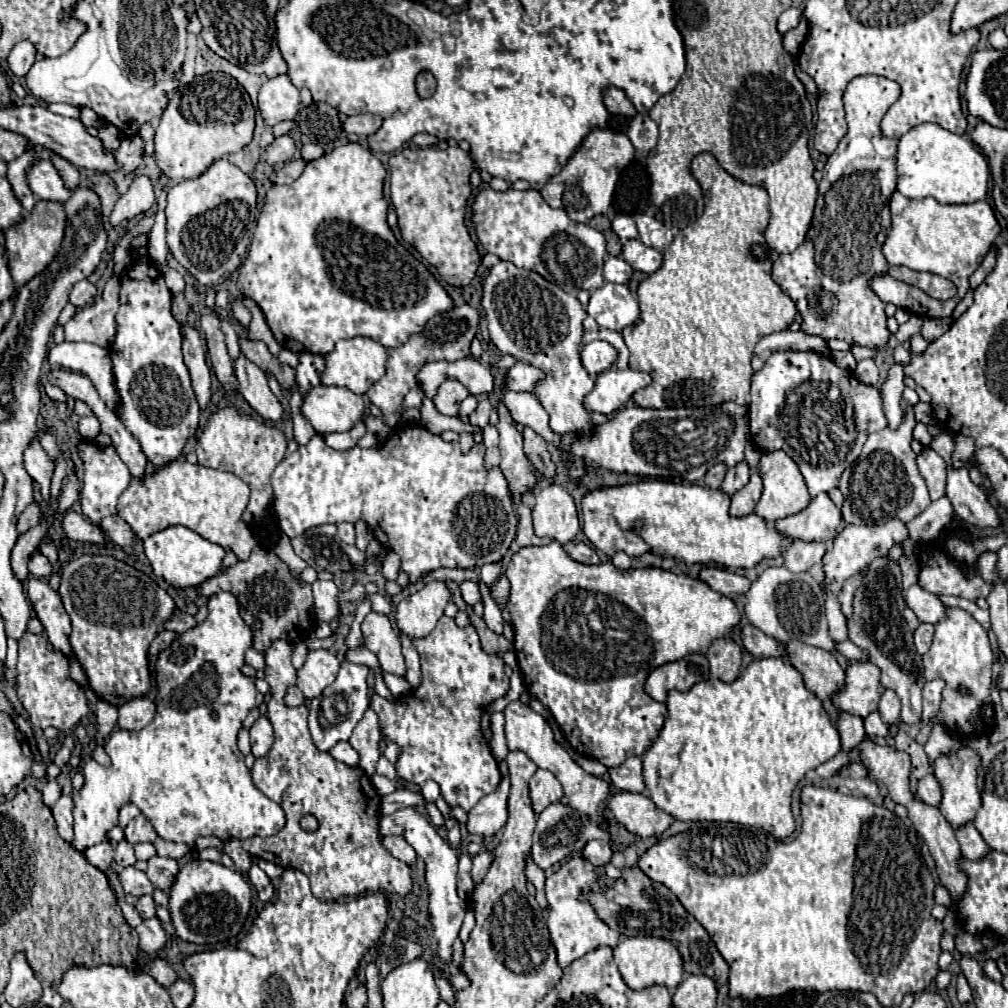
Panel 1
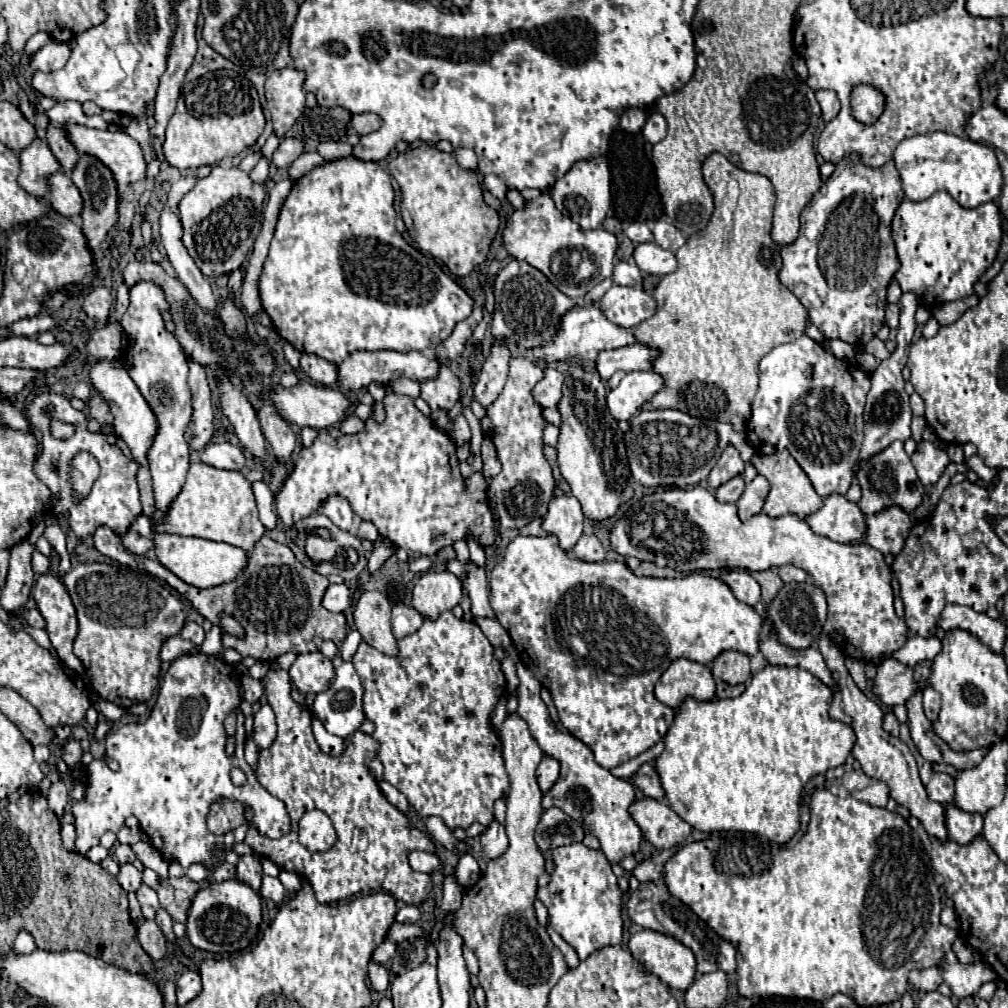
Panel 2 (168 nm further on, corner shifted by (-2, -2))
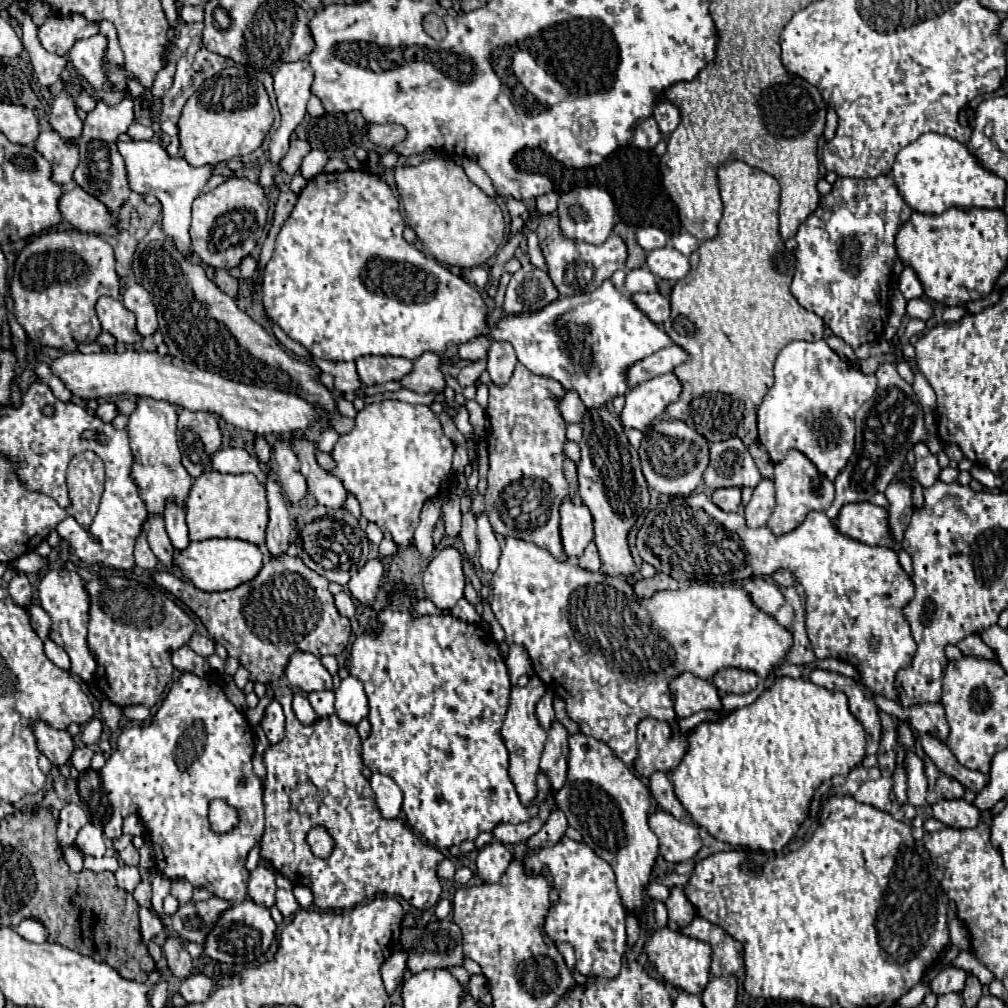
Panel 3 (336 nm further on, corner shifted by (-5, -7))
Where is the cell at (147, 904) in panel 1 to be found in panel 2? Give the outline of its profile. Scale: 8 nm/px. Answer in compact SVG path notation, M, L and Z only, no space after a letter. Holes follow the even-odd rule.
M141 883L139 891L137 891L135 895L137 895L139 903L141 903L143 917L145 917L145 919L153 919L153 917L155 917L155 913L157 913L157 909L159 909L159 899L157 899L157 893L155 893L151 887L147 887L145 883Z

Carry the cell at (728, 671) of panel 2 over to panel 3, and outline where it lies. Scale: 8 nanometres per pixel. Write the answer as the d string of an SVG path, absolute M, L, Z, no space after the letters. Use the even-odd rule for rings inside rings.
M724 668L716 672L712 682L718 686L718 690L724 690L728 694L748 694L758 686L758 676L750 670Z

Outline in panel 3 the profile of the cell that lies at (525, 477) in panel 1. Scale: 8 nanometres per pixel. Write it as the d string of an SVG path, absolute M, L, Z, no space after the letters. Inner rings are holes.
M522 364L516 366L510 382L504 388L498 388L494 384L488 384L488 388L490 388L490 398L486 406L486 416L490 420L492 430L488 434L490 470L488 470L488 486L484 500L490 524L496 534L530 540L546 548L552 556L558 556L558 560L566 560L558 530L558 506L562 504L564 496L568 496L568 482L564 480L562 474L562 460L564 460L562 446L566 442L564 436L566 422L562 420L556 408L564 388L556 380L534 376L528 368L522 368Z

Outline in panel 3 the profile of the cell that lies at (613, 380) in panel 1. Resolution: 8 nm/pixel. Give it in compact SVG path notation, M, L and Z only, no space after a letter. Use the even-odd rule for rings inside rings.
M662 374L632 386L626 392L626 404L620 414L624 428L648 428L652 420L658 418L664 408L678 398L678 394L680 382L674 374Z

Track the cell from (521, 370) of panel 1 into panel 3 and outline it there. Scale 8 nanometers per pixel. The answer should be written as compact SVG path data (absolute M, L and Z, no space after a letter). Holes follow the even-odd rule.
M566 390L564 396L560 398L558 410L560 410L560 414L562 414L562 418L566 422L580 422L584 412L586 412L586 406L582 404L580 396L576 394L576 390Z

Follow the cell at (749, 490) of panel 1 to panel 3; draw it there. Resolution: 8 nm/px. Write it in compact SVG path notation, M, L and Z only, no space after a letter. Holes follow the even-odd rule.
M762 478L754 488L750 502L744 508L744 518L750 528L760 528L766 524L770 512L774 510L774 484L772 480Z

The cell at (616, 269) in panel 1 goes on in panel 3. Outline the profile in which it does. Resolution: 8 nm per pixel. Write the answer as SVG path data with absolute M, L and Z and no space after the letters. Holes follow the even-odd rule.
M648 268L630 270L630 272L626 274L624 286L626 286L626 290L628 290L630 294L634 294L634 292L656 292L654 274L652 274Z

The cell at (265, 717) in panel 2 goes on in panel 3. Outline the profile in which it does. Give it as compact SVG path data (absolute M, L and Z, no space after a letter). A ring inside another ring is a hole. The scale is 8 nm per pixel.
M272 700L266 708L262 728L264 728L264 734L266 734L270 744L278 744L282 740L282 736L284 736L284 712L276 700Z

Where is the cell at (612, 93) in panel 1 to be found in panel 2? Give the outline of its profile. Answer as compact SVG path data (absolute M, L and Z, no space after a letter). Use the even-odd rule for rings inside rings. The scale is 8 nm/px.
M627 109L621 117L621 129L627 133L639 133L643 123L647 121L647 113L641 109Z

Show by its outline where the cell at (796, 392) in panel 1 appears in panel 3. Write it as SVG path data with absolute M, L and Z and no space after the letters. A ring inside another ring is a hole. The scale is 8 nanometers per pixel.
M790 342L784 346L774 362L774 386L764 396L758 408L758 442L768 450L770 460L780 462L788 450L800 450L820 474L828 480L836 480L846 462L854 452L854 416L856 410L874 396L876 392L876 376L864 374L856 364L840 360L838 354L824 342Z

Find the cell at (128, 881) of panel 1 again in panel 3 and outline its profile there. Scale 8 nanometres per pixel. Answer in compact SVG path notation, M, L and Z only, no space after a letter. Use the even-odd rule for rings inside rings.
M120 866L116 870L116 880L118 886L124 888L126 892L134 892L134 888L140 884L140 874L136 866Z

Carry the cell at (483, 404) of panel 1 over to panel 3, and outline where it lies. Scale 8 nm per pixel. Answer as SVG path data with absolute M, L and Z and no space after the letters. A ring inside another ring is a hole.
M492 342L490 352L488 352L488 366L486 366L492 384L496 384L500 388L506 386L516 364L518 364L518 360L516 360L516 352L514 352L512 344Z

